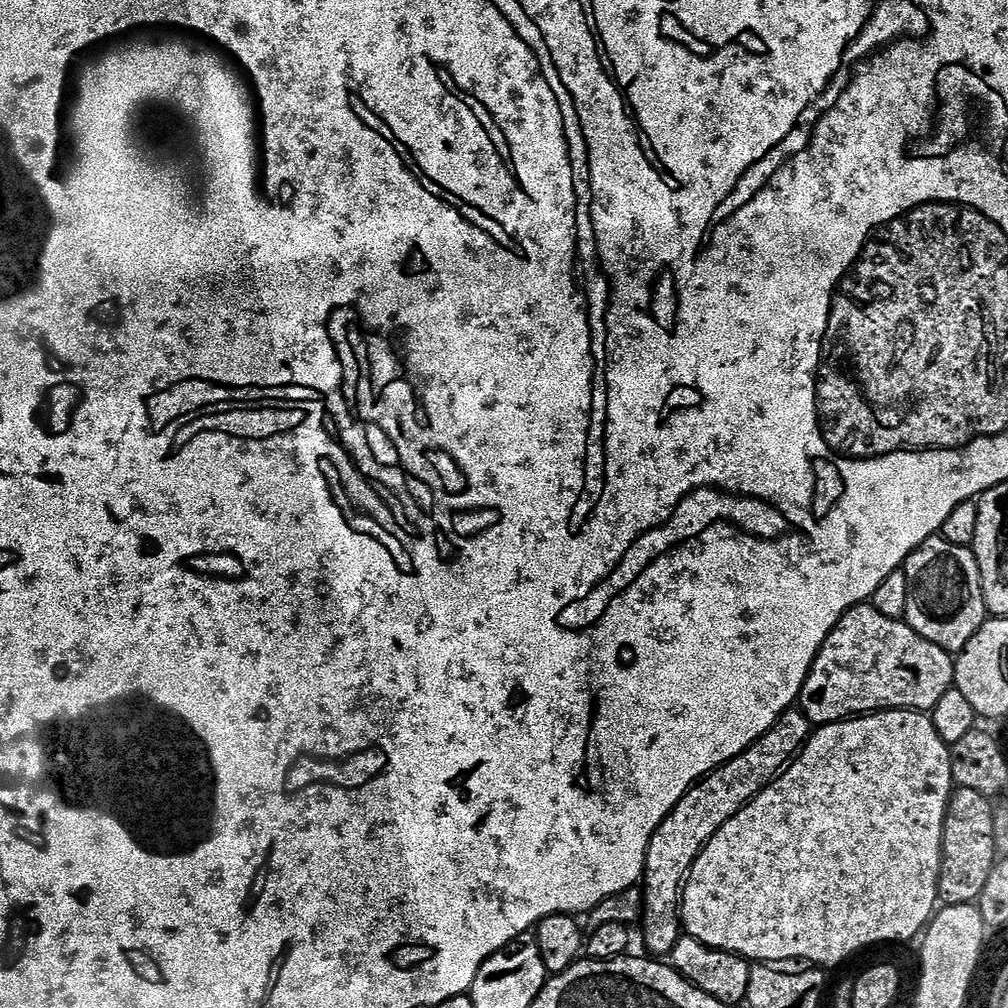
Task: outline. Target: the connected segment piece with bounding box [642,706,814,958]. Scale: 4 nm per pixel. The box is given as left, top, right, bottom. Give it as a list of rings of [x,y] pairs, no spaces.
[[[799,707],[789,708],[765,736],[758,738],[758,742],[751,744],[729,764],[716,768],[700,783],[694,785],[662,822],[662,826],[654,834],[652,845],[648,848],[648,861],[644,867],[642,881],[644,944],[653,957],[667,957],[680,941],[682,935],[680,902],[684,886],[688,882],[693,862],[700,857],[700,852],[709,838],[723,824],[730,822],[730,818],[737,816],[759,792],[767,788],[792,763],[800,749],[807,744],[813,731],[813,724]]]

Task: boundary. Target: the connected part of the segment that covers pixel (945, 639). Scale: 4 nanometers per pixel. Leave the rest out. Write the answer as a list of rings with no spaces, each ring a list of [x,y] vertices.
[[[933,538],[908,555],[902,570],[908,583],[904,620],[922,634],[922,638],[934,642],[934,646],[959,654],[990,616],[975,552],[971,547],[963,548],[949,540]]]

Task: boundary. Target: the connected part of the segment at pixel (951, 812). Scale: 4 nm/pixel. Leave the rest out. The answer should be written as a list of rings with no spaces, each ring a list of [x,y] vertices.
[[[957,787],[948,804],[944,823],[944,861],[940,867],[940,900],[945,905],[970,904],[979,901],[982,886],[990,878],[998,853],[994,842],[993,801],[976,790]]]

